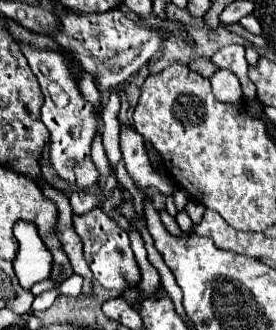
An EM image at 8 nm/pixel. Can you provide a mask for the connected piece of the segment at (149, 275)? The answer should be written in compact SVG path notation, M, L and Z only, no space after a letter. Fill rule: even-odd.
M130 228L128 234L130 234L132 250L134 250L135 259L141 271L142 280L138 284L142 292L141 298L146 298L157 290L160 285L160 275L148 260L147 252L144 250L144 242L142 242L138 230Z

